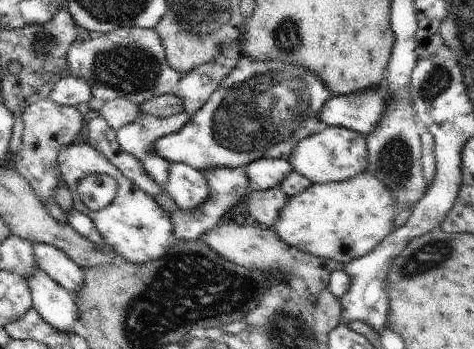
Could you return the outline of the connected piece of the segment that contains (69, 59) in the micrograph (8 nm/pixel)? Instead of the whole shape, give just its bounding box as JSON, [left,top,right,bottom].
[66,28,243,119]

